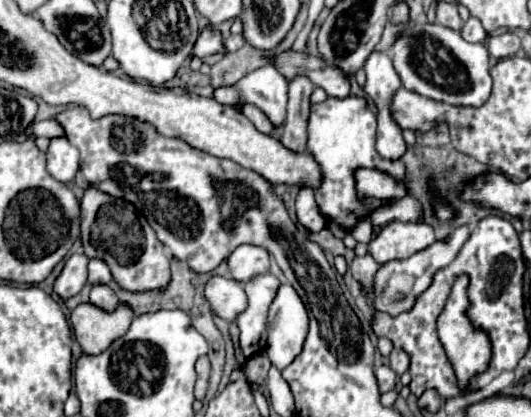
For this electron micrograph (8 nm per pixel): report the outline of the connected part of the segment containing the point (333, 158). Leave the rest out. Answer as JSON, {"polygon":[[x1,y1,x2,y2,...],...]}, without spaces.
{"polygon":[[327,97,319,105,311,105,311,117,309,117,309,151,315,157,319,169,321,169,321,183,315,189,315,201,319,207,319,213,329,219,331,223,337,223,345,231,351,231,357,221,371,215,375,209,383,207,387,201,371,199,371,197,357,197,355,189,355,169,377,169,393,179,401,181,405,175,403,161,387,161,379,157,375,149,375,131,377,121,375,115,369,111,367,103,361,97,345,97,335,99]]}

